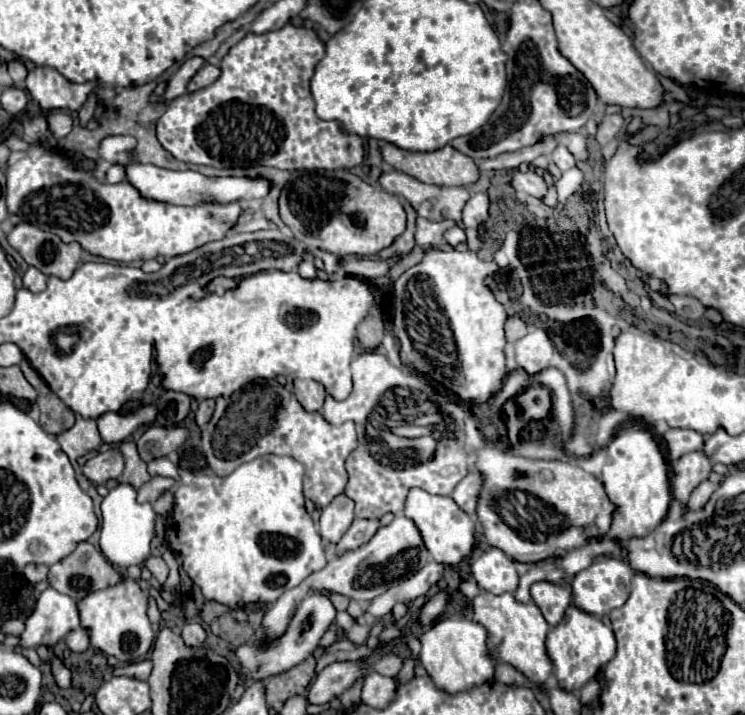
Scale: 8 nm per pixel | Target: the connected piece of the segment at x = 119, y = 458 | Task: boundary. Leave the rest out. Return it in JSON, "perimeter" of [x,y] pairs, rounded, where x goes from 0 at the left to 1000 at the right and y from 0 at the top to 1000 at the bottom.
{"perimeter":[[[148,627],[148,629],[134,632],[132,638],[121,641],[110,652],[110,660],[126,677],[140,677],[142,671],[158,671],[166,660],[166,638],[158,627]]]}

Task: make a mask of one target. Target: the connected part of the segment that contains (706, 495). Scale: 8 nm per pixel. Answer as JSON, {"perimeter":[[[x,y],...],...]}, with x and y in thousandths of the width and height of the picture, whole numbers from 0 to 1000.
{"perimeter":[[[945,671],[932,688],[929,688],[929,694],[926,694],[926,699],[923,699],[923,710],[926,713],[940,713],[950,699],[953,699],[953,694],[956,694],[956,688],[964,683],[964,677],[958,677],[958,674],[953,674],[953,671]]]}

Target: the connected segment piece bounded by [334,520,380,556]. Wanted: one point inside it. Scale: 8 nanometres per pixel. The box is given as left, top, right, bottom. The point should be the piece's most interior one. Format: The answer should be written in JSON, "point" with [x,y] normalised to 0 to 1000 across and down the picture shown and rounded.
{"point":[485,743]}

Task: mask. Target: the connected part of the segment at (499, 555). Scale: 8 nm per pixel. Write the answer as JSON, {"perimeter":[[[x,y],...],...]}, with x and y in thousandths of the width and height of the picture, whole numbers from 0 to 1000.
{"perimeter":[[[658,766],[634,786],[634,803],[642,820],[658,831],[690,831],[695,822],[695,797],[690,789],[674,769]]]}

